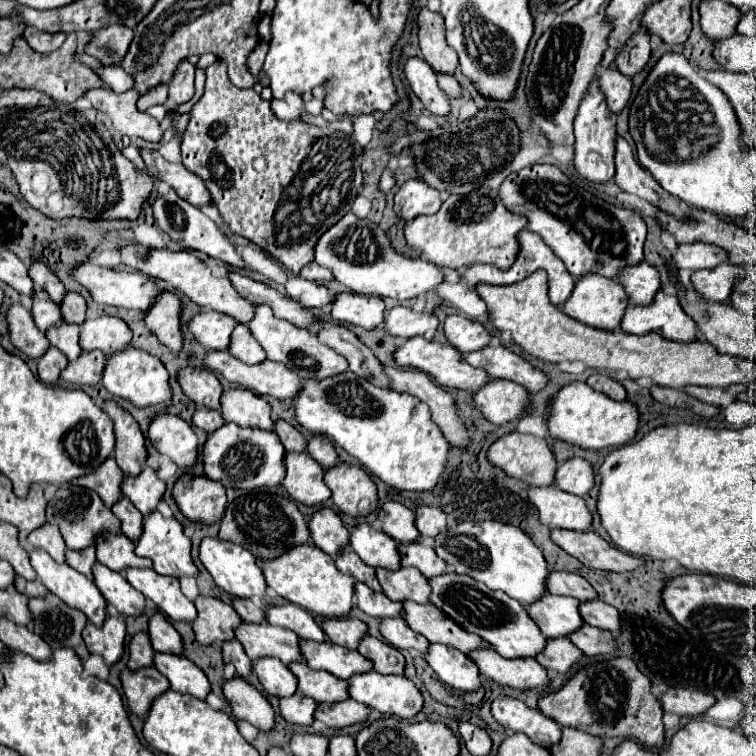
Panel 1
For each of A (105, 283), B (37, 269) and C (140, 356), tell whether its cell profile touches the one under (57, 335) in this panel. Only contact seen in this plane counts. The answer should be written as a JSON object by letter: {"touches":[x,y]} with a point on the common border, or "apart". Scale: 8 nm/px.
{"A":"apart","B":"apart","C":"apart"}

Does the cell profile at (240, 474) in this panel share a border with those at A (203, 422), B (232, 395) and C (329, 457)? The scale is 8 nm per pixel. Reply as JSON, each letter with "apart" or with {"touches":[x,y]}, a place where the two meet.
{"A":{"touches":[217,429]},"B":{"touches":[248,426]},"C":"apart"}

